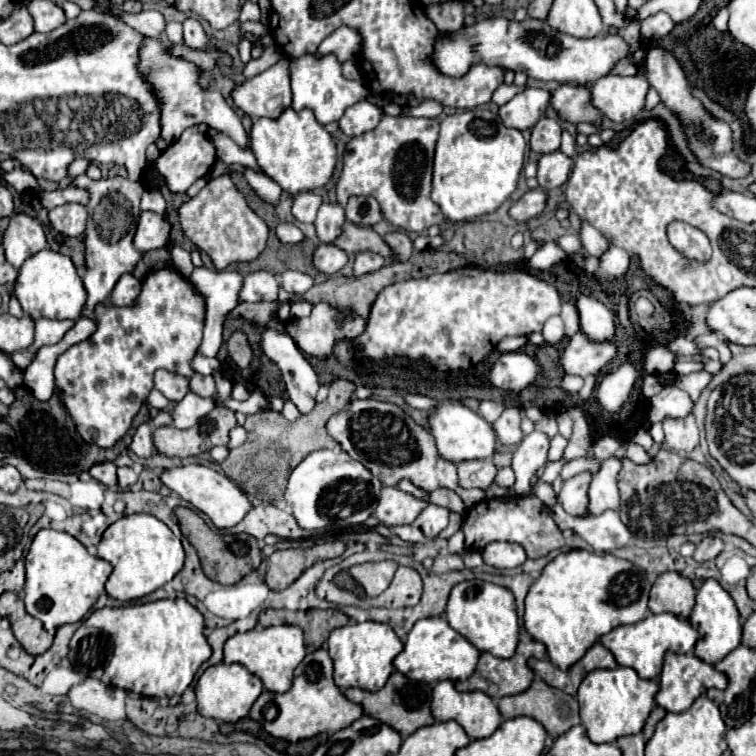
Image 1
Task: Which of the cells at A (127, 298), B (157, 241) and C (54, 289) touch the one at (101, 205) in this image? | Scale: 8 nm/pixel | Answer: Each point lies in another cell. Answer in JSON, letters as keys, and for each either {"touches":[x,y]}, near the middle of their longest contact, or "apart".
{"A":{"touches":[115,285]},"B":{"touches":[134,233]},"C":{"touches":[85,293]}}

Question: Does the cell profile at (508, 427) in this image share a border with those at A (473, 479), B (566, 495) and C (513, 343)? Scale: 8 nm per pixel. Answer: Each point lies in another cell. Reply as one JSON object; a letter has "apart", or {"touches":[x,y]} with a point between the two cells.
{"A":"apart","B":"apart","C":"apart"}

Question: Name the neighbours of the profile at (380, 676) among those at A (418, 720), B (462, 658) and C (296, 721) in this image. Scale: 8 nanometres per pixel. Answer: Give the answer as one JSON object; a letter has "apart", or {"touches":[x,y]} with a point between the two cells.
{"A":{"touches":[368,689]},"B":{"touches":[397,655]},"C":{"touches":[332,669]}}

